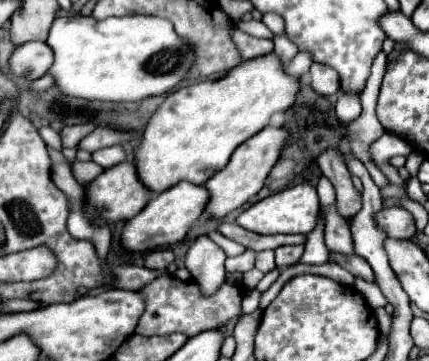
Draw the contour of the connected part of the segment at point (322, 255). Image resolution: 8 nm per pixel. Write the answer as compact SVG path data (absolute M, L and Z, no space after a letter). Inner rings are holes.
M320 216L316 228L308 234L306 250L304 250L300 262L306 262L306 264L322 264L322 262L328 260L328 248L326 248L324 240L322 240L322 232L324 232L324 220Z

